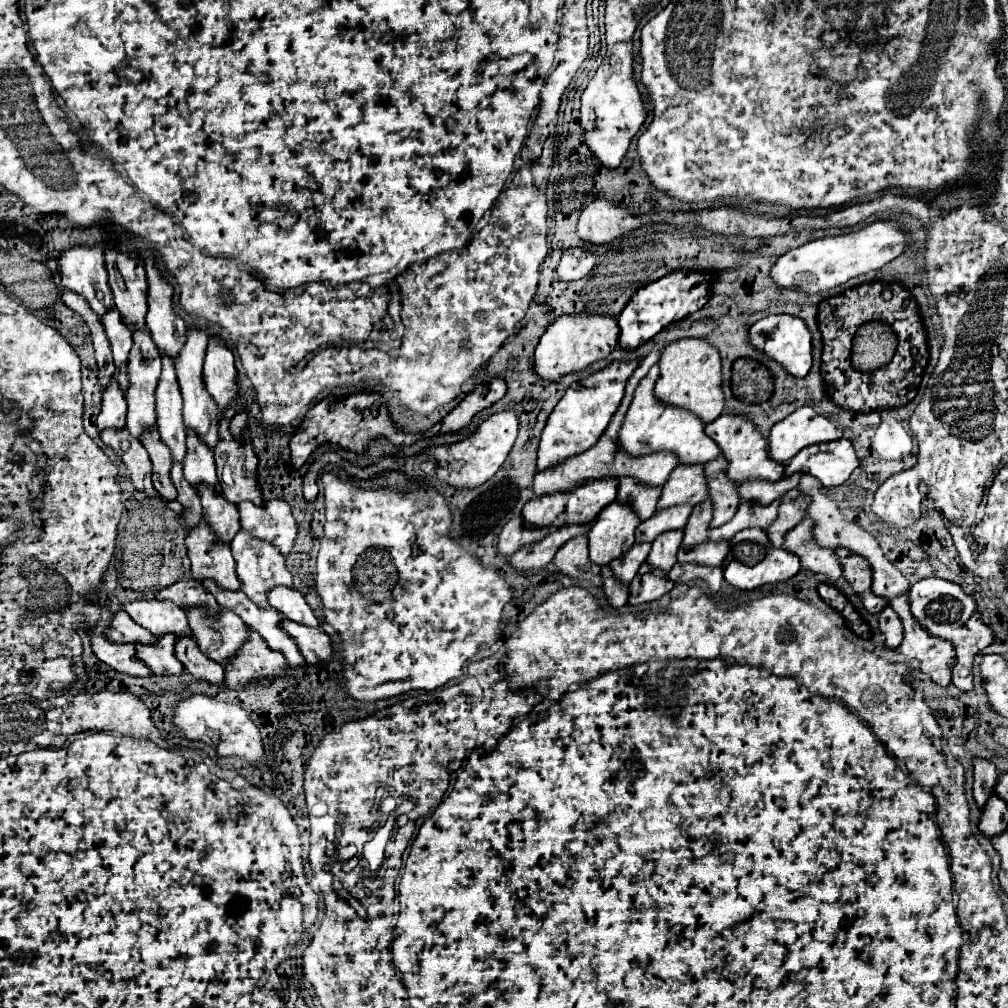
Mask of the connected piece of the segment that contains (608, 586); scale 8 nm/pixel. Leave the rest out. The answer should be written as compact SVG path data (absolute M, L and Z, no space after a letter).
M607 578L603 582L603 592L605 592L607 602L609 602L611 608L617 610L617 608L621 608L621 606L627 604L627 594L629 594L627 584L623 584L623 582L615 580L615 578Z

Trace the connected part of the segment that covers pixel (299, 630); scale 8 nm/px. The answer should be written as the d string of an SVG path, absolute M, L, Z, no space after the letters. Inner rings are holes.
M285 620L283 628L287 630L289 636L297 638L299 650L305 656L305 662L309 666L319 666L321 662L329 662L333 656L333 642L331 638L319 630L319 628L309 628L291 620Z

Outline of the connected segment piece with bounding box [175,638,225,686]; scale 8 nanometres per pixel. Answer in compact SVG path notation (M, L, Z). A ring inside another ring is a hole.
M181 638L177 640L177 658L179 662L185 666L185 670L195 676L197 680L203 680L203 682L209 682L209 684L215 684L215 686L221 686L225 682L225 670L215 664L213 660L209 660L207 656L203 656L203 652L199 650L197 642L193 638Z

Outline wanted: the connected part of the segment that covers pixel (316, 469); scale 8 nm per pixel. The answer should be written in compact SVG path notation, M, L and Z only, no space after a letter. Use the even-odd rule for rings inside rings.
M317 460L317 462L311 464L307 476L303 478L303 496L305 496L305 500L311 500L313 502L317 498L317 492L319 492L317 478L319 478L319 474L321 474L321 462Z

